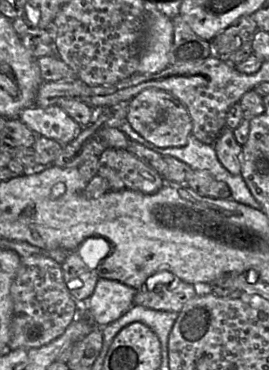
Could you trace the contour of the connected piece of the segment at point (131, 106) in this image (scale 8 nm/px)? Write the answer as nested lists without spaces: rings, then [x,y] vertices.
[[[148,88],[127,104],[126,120],[146,141],[159,148],[183,147],[192,134],[192,119],[186,107],[170,93]]]

